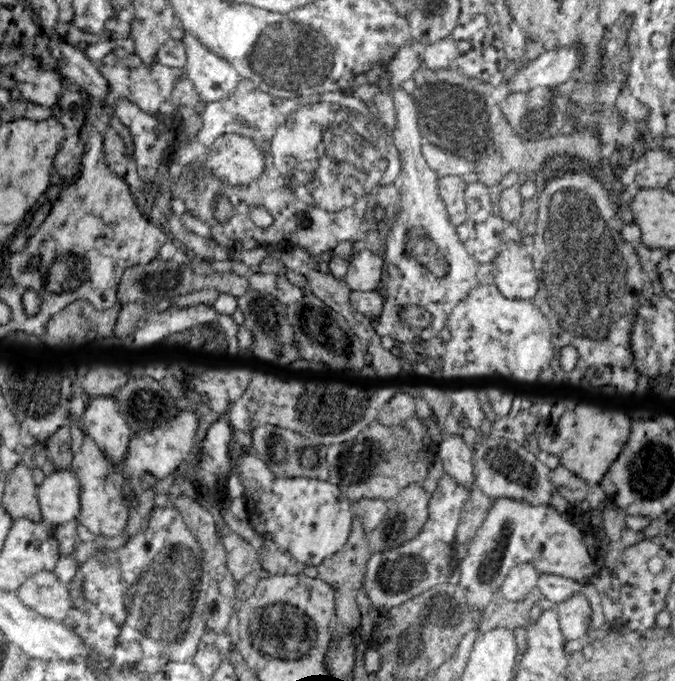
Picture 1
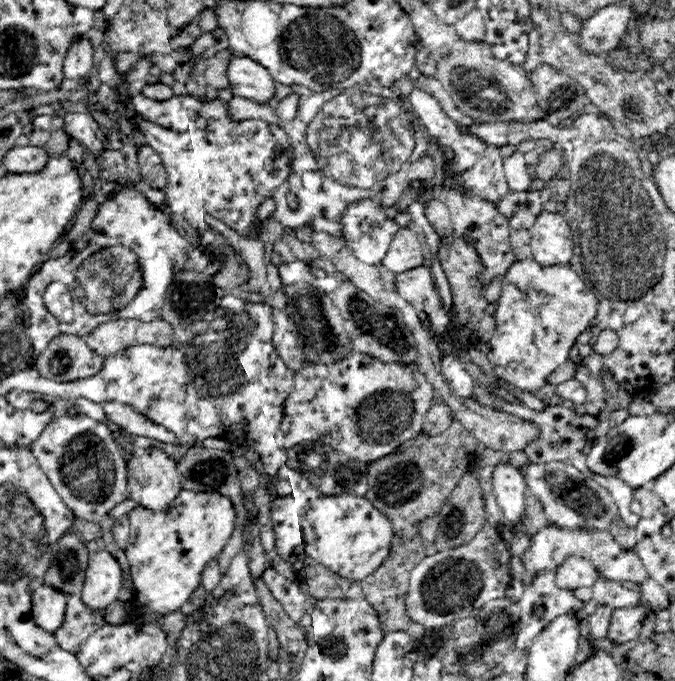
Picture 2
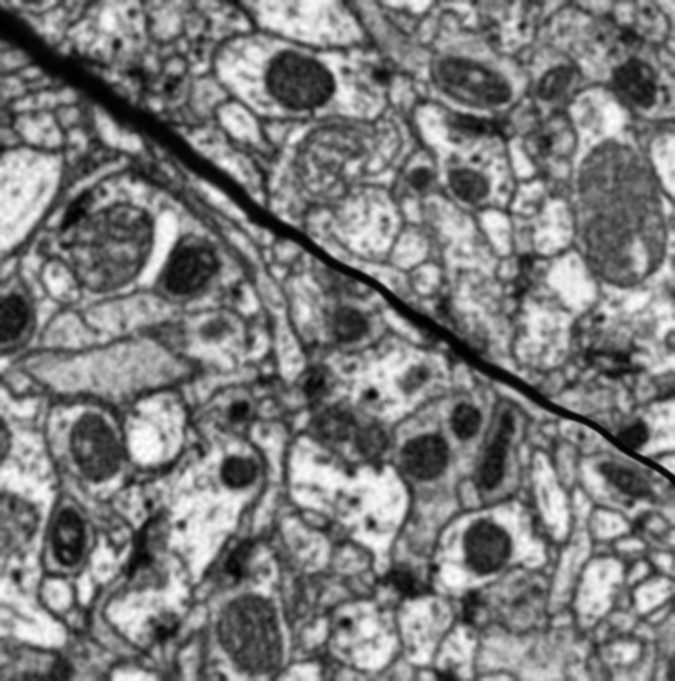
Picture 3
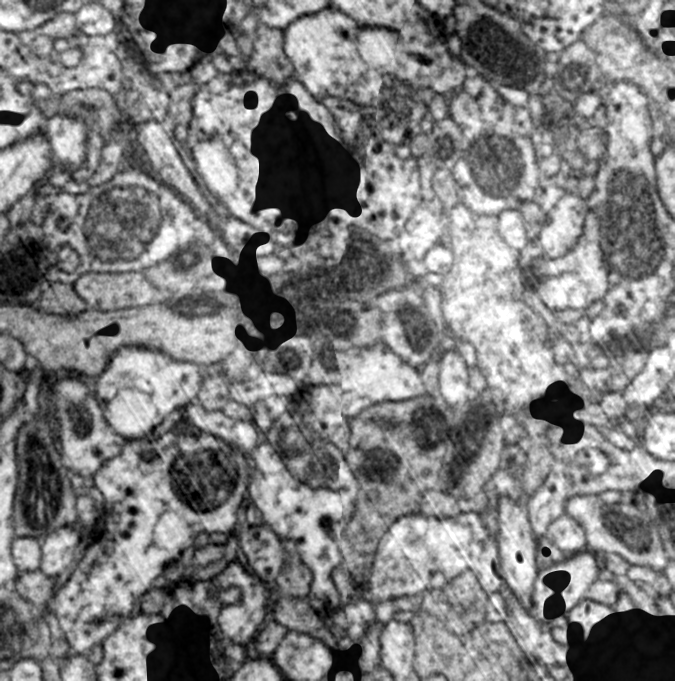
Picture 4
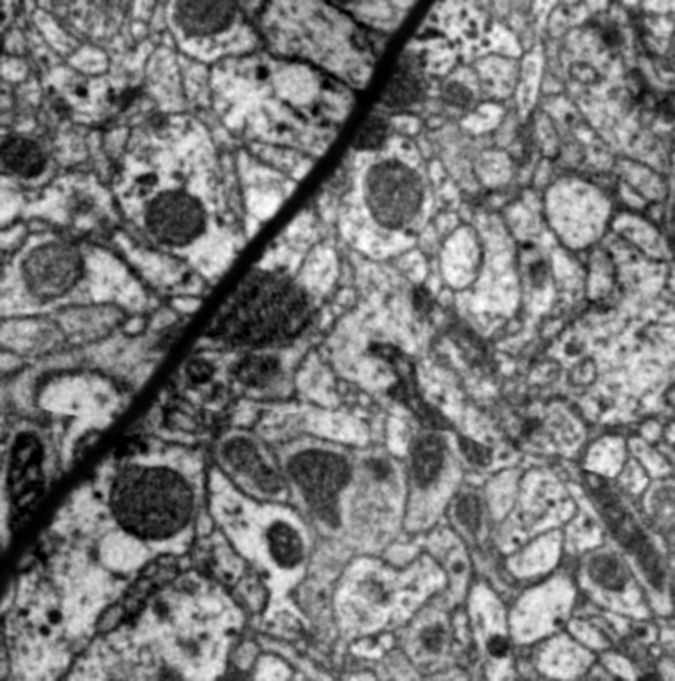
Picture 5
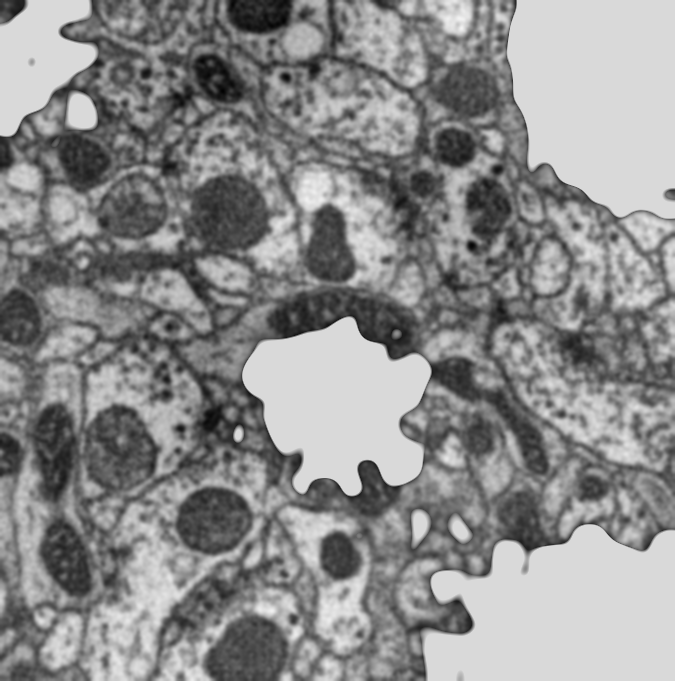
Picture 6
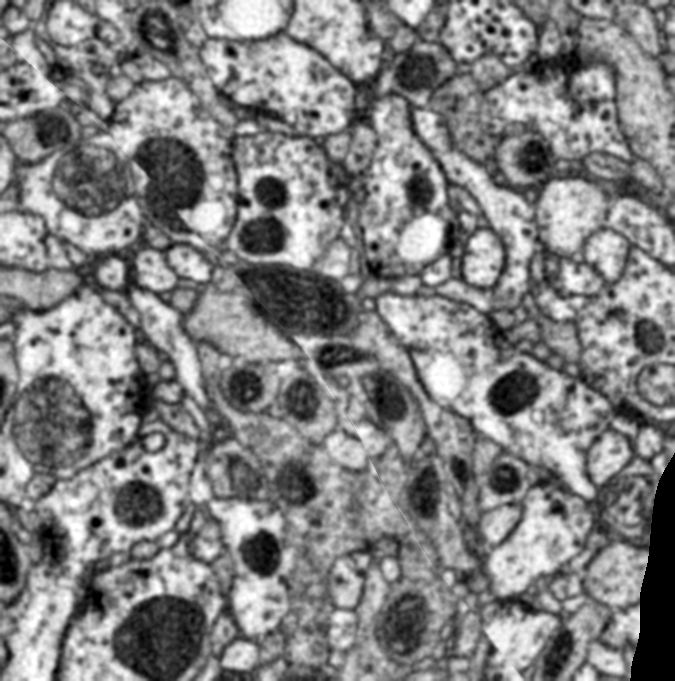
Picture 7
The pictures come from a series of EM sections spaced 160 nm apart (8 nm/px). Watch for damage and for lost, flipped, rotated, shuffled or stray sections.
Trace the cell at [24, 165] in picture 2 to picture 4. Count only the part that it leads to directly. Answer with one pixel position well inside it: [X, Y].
[69, 136]

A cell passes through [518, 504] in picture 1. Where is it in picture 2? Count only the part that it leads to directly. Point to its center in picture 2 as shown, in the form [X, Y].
[552, 546]

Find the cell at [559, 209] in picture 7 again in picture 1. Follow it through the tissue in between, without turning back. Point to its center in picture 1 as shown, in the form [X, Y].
[665, 223]

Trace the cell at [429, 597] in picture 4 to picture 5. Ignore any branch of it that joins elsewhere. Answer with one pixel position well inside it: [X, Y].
[429, 640]

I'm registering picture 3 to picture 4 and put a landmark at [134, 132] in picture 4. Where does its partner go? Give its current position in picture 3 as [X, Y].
[120, 150]

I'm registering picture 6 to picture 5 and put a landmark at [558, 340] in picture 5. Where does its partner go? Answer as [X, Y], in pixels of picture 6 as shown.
[641, 339]

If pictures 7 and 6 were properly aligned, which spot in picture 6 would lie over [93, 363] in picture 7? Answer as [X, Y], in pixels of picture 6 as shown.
[154, 388]

